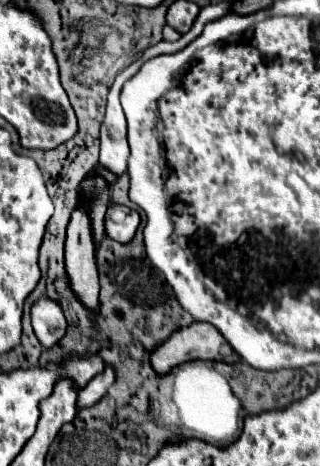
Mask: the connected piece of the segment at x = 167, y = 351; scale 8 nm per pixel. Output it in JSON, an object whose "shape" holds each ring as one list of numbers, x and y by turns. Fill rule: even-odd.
{"shape":[[198,321,180,329,180,333,172,335,164,345,160,345,160,349,156,349,156,353,152,353,152,365,156,365,158,373,168,373,172,367,194,359,236,363,240,361,240,355,228,345,228,341,224,341,214,325]]}

